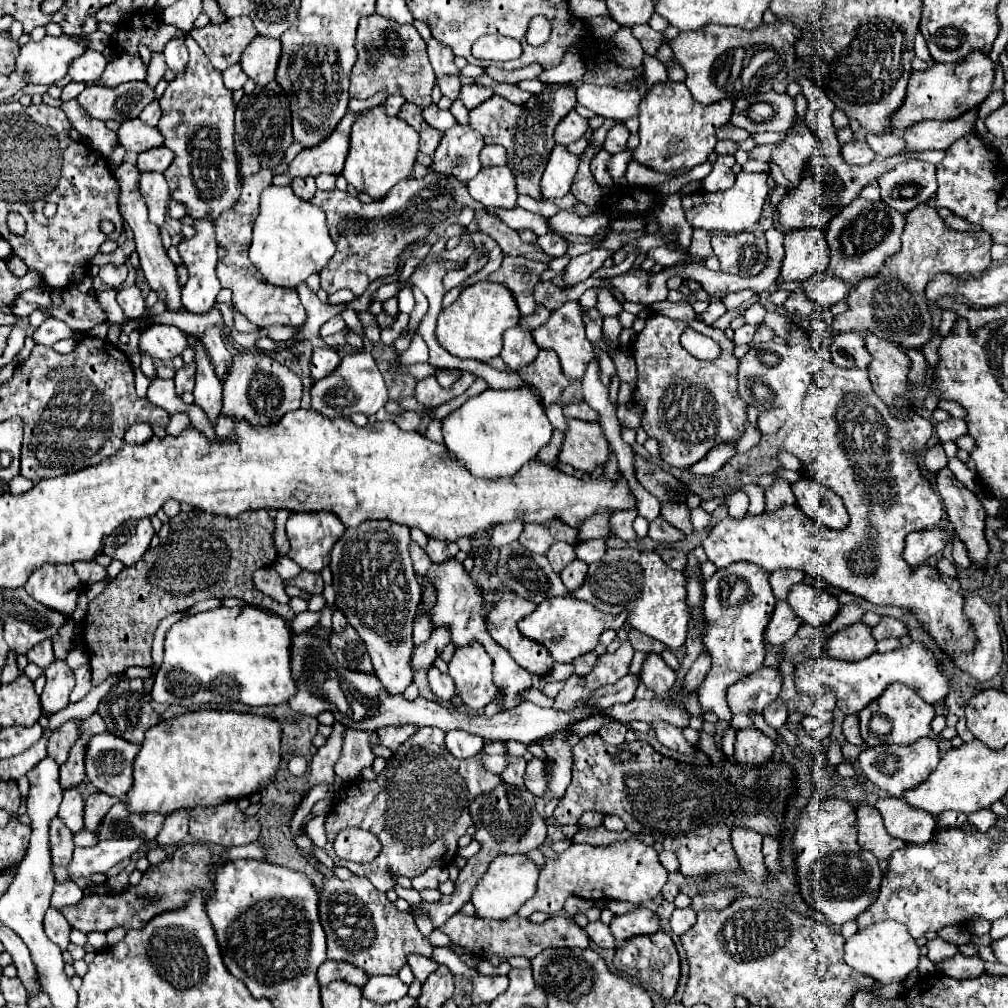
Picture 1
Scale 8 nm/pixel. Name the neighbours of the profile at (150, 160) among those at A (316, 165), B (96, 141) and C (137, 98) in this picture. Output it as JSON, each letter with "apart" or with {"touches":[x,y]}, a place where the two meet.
{"A":"apart","B":"apart","C":"apart"}

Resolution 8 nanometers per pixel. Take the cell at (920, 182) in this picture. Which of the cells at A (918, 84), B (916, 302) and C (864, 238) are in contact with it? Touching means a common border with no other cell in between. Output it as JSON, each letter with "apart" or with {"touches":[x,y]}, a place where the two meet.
{"A":"apart","B":{"touches":[916,205]},"C":{"touches":[891,208]}}

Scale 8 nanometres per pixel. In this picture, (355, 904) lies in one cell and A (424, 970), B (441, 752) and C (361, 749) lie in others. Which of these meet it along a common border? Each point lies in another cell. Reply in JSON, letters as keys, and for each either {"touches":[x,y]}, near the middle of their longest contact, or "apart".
{"A":{"touches":[416,953]},"B":{"touches":[370,882]},"C":"apart"}

